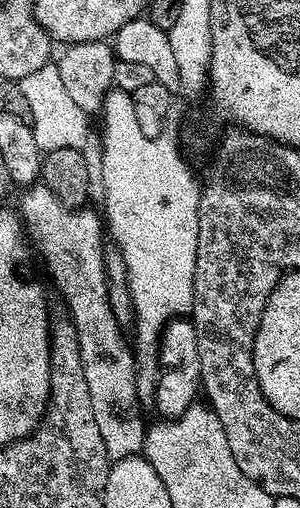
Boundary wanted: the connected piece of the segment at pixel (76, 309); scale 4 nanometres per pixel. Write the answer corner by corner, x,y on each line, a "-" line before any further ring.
36,182
26,189
18,211
25,223
25,232
30,243
43,255
47,263
47,272
53,283
59,287
63,300
67,303
71,325
77,330
77,346
81,354
81,370
85,370
85,386
89,386
89,402
93,402
93,418
97,422
97,431
101,434
101,442
105,442
108,461
124,460
130,456
138,456
143,451
148,425
143,424
145,409
137,402
137,386
135,385
135,357
132,349
123,342
124,329
109,306
109,290
105,274
105,226
101,216
91,206
66,208
49,190
47,185

